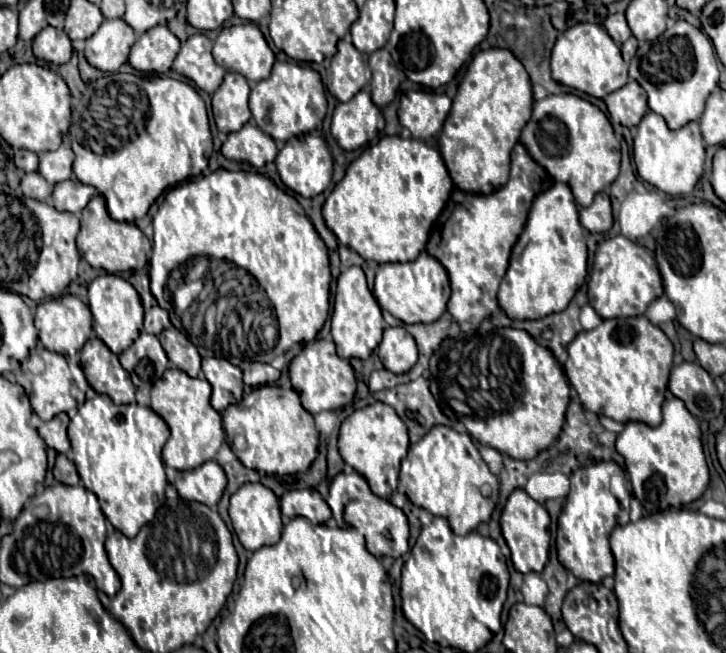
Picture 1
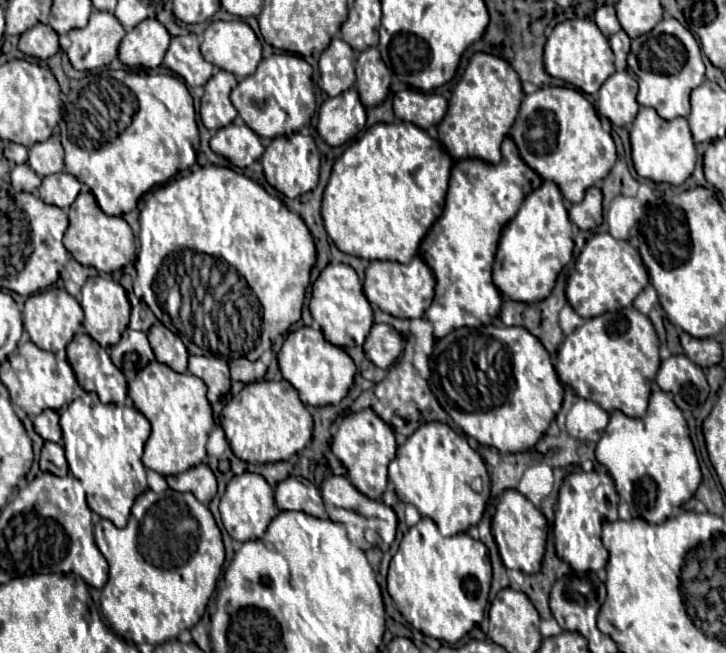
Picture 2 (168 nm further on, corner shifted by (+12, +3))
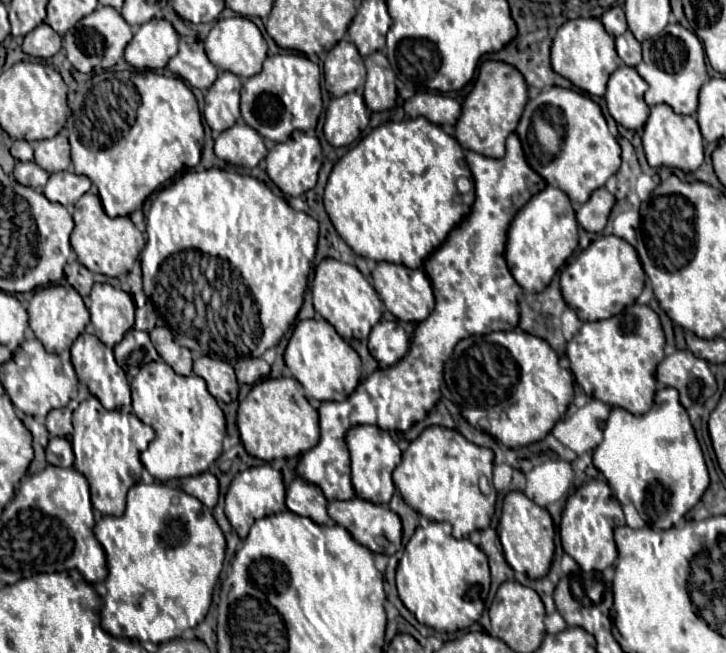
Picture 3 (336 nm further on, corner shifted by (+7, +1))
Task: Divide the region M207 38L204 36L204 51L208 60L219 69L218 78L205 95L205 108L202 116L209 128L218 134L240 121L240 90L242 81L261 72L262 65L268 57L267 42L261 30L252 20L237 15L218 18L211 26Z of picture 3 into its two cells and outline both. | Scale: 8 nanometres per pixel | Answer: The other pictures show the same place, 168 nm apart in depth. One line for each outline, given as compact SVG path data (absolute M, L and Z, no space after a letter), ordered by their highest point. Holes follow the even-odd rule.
M237 15L229 18L218 18L211 26L211 32L207 38L204 36L204 51L208 60L219 71L233 72L244 80L261 72L262 65L268 57L267 42L261 30L252 20Z
M219 71L218 78L205 95L202 116L209 128L218 134L240 121L242 79L233 72Z

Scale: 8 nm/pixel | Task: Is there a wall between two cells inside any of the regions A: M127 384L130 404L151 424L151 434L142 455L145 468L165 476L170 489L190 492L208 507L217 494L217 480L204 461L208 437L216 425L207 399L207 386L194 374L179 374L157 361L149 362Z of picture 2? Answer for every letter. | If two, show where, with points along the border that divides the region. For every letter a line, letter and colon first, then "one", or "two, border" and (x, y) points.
A: two, border (204, 463), (198, 463), (184, 471), (170, 474), (166, 477)

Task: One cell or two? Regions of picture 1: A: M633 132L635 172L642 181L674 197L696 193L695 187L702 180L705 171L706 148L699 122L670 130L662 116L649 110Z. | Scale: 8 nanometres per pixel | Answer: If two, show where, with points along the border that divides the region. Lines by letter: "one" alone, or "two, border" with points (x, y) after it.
A: one

